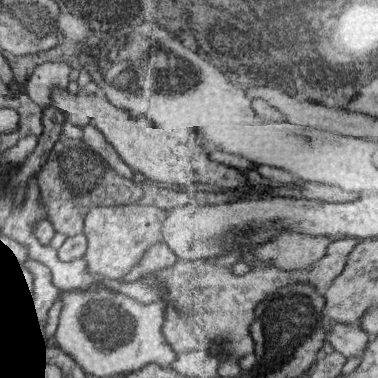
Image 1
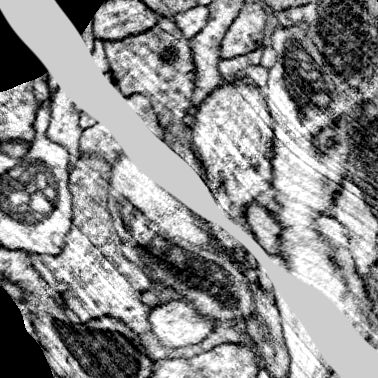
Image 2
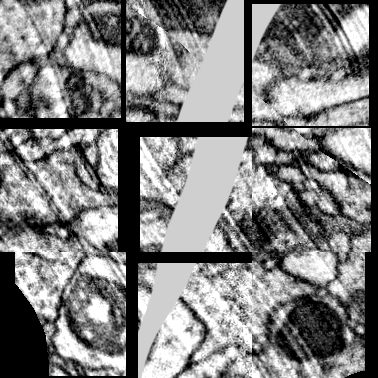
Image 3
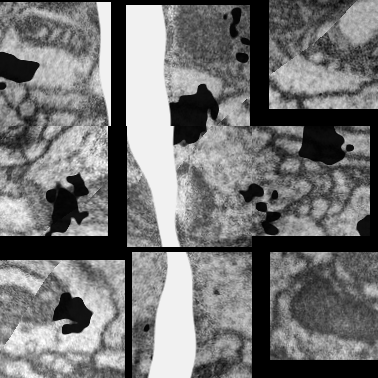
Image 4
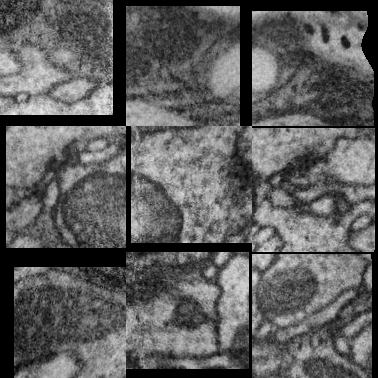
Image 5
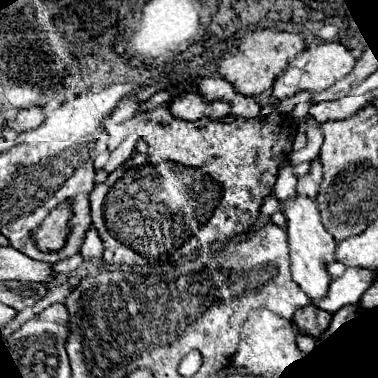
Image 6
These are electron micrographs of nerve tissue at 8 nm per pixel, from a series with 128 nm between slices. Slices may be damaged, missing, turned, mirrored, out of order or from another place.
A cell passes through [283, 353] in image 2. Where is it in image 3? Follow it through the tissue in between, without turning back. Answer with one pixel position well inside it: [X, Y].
[327, 203]

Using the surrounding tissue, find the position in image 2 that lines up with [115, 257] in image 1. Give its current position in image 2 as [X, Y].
[89, 165]

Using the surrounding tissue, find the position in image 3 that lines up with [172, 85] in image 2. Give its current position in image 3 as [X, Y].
[68, 176]

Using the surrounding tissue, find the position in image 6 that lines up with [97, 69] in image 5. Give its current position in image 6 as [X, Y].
[61, 81]

